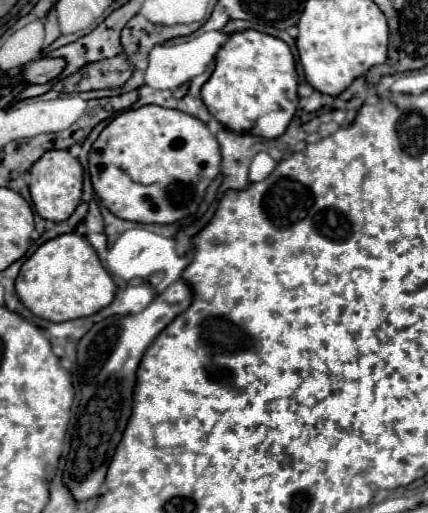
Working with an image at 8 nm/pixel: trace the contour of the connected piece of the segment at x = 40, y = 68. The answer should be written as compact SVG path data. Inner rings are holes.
M42 57L40 61L32 63L30 67L24 67L20 73L20 79L28 83L50 83L64 71L64 59L56 57Z

